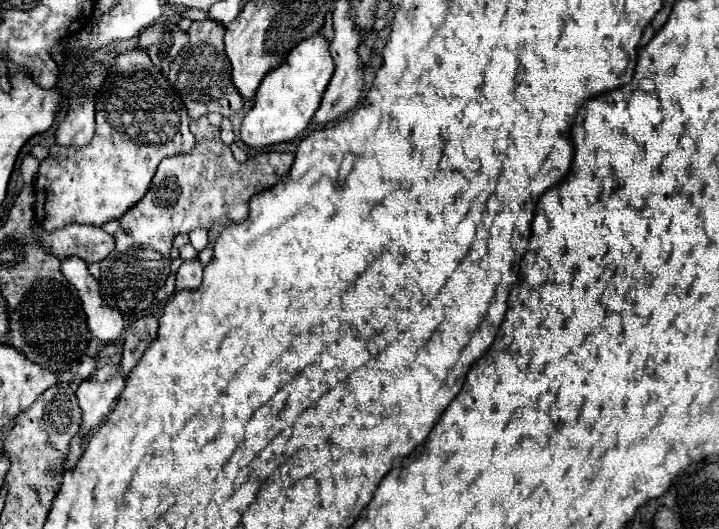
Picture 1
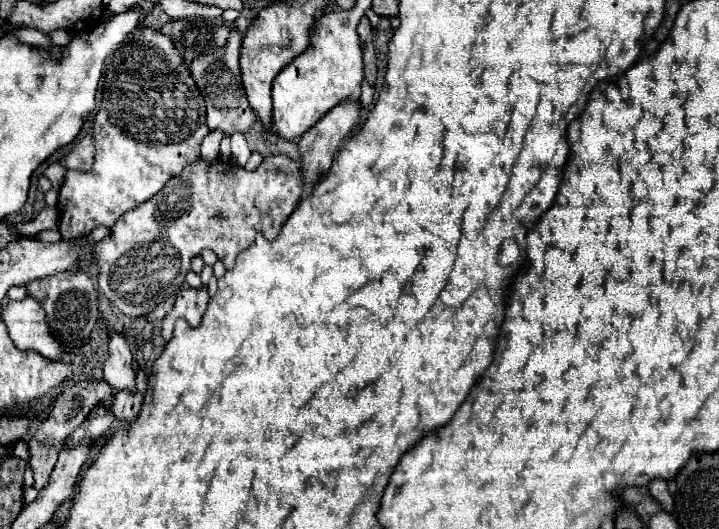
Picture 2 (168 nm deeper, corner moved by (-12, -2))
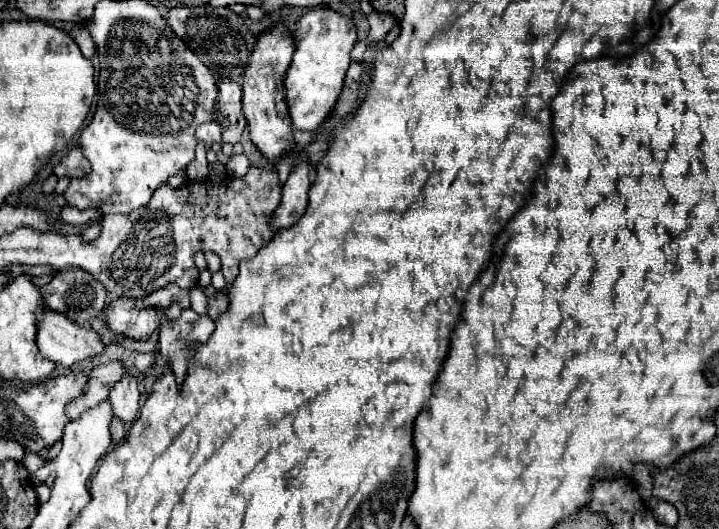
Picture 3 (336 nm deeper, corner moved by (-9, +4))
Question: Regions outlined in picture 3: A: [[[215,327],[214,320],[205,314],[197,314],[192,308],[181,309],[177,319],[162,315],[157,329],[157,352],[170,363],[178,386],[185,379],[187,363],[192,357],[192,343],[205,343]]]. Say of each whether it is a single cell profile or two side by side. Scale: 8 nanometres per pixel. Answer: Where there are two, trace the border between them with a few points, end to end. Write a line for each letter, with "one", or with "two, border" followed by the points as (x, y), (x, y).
A: one

